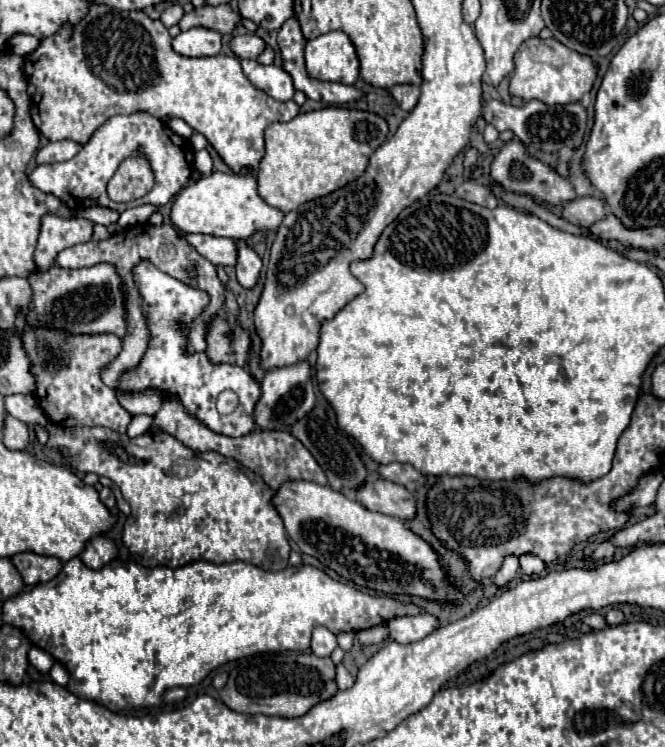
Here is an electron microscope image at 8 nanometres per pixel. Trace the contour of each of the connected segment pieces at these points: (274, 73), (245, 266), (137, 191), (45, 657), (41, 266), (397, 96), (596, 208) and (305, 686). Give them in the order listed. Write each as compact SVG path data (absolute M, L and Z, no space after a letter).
M242 60L242 70L250 78L250 82L264 90L268 96L276 100L292 100L294 98L294 86L288 72L284 72L280 66L264 66L256 60Z
M238 240L236 276L238 276L238 282L242 284L242 288L246 288L246 290L254 288L258 284L260 270L262 270L262 260L258 258L258 254L252 248L248 248L244 240Z
M144 154L128 156L108 184L108 196L114 202L130 202L148 194L154 186L154 174Z
M32 646L32 648L30 648L28 660L30 660L30 664L32 664L40 674L50 672L50 668L52 668L52 664L54 664L54 658L52 658L48 652L40 650L38 646Z
M44 216L42 218L42 230L38 238L38 248L36 248L36 266L38 270L48 270L54 266L54 258L60 250L88 242L92 238L92 228L94 224L84 218L58 218L58 216Z
M400 84L400 86L392 88L392 96L394 96L394 100L398 102L398 106L402 110L412 110L416 106L416 102L418 102L420 88L412 86L412 84Z
M590 196L576 198L574 202L564 204L562 216L568 222L576 224L576 226L590 228L592 224L596 224L596 222L606 218L606 202L598 200L598 198L590 198Z
M270 652L238 660L230 670L226 686L220 690L220 700L230 710L242 714L262 712L264 716L298 718L336 692L336 668L330 658L318 658L312 652Z

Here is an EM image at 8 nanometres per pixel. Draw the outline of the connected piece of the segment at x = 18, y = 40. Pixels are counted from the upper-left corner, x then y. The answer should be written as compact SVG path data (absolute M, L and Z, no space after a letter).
M16 34L14 38L10 38L10 50L14 54L20 54L20 56L28 56L32 54L32 50L36 50L36 46L40 44L40 40L28 36L28 34Z

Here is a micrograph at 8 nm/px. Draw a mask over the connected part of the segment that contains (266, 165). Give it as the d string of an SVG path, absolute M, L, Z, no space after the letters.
M328 106L266 128L266 154L258 170L258 194L274 208L292 212L300 204L340 190L368 168L372 152L386 142L388 122L374 112Z

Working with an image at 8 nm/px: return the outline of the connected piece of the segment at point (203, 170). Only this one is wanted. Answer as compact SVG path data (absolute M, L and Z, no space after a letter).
M200 150L196 152L196 158L194 158L194 170L200 172L202 176L208 176L210 170L212 170L212 158L206 150Z

